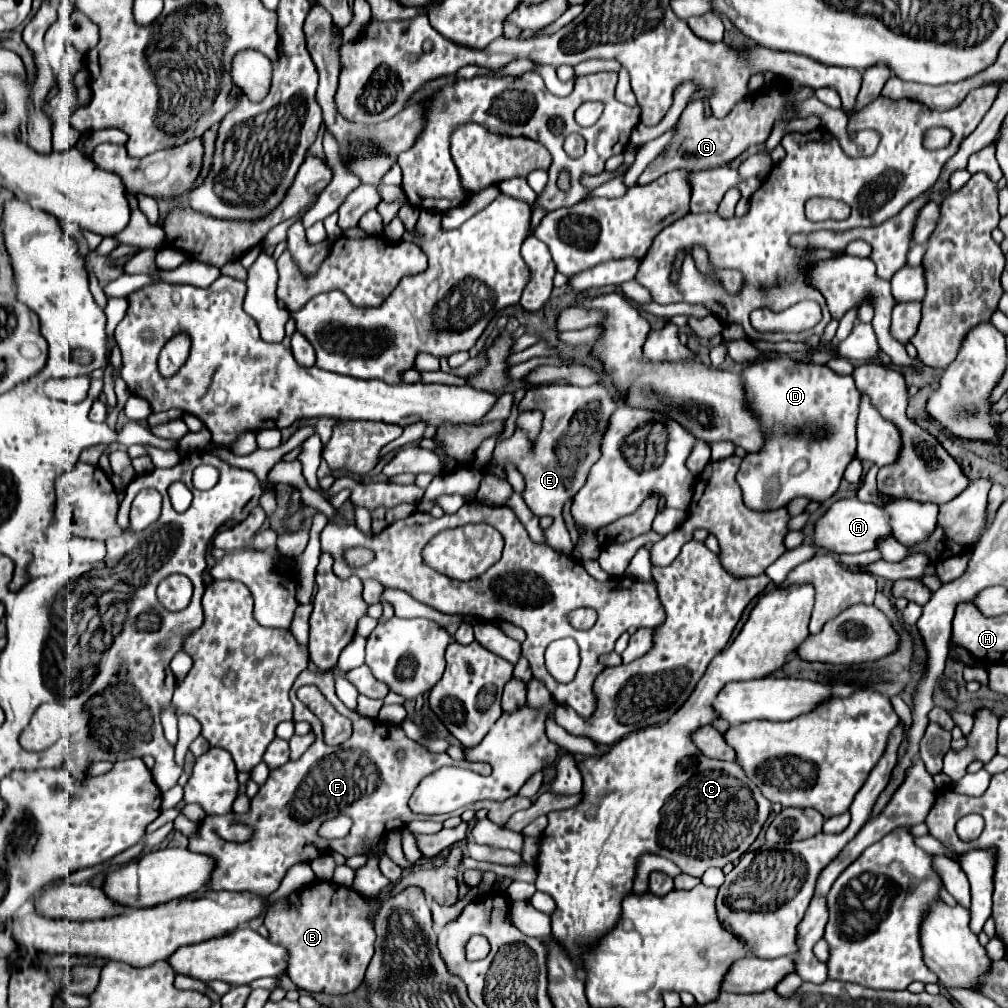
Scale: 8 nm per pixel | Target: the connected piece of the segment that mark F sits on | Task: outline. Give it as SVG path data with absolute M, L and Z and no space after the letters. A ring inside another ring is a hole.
M304 670L292 690L290 700L294 704L296 720L308 720L312 724L312 732L316 734L316 742L302 754L300 760L286 762L284 766L270 770L270 776L260 792L252 798L252 806L248 814L230 814L230 820L238 824L246 824L254 828L254 834L246 842L228 842L222 840L214 828L212 818L204 818L200 834L188 842L188 850L196 854L206 854L216 862L216 870L212 870L212 882L208 882L208 890L228 890L228 892L242 892L248 890L252 894L268 896L272 894L286 870L298 862L312 862L314 858L322 856L328 848L334 848L344 858L354 854L362 854L364 846L370 848L382 834L388 832L388 824L394 822L394 830L406 826L412 820L433 820L443 823L448 818L461 814L466 810L459 808L457 812L427 816L412 814L408 810L408 798L412 790L416 790L416 782L424 778L424 774L432 774L440 766L464 766L464 762L452 760L448 754L432 754L418 746L414 740L406 738L406 734L394 724L380 724L378 720L370 720L360 716L358 712L348 710L342 700L334 692L334 672L312 672ZM304 684L314 684L320 692L334 704L339 713L344 713L354 724L354 734L346 744L328 746L322 740L321 721L308 710L298 698L296 690ZM396 752L406 752L404 760L396 758ZM338 814L346 814L352 818L352 830L348 836L340 840L324 840L316 834L318 826L334 818Z

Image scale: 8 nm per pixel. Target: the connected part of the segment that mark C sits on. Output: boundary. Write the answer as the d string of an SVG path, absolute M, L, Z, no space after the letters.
M796 584L796 586L770 586L768 590L764 590L760 596L758 596L758 602L756 606L752 608L746 624L742 626L740 634L734 638L734 642L724 648L708 666L706 674L702 676L700 684L696 686L696 690L692 692L692 696L684 702L684 706L662 726L652 726L652 728L644 728L644 730L638 730L638 732L632 732L628 736L624 736L620 742L612 744L610 750L604 754L604 756L590 756L590 758L584 758L578 762L578 770L582 774L582 780L584 780L584 786L582 786L582 800L580 804L568 808L568 810L554 810L552 814L548 814L548 826L544 830L544 834L540 836L540 858L536 858L536 888L544 894L550 894L552 900L556 902L556 910L554 914L550 914L550 920L552 920L552 936L566 948L566 952L572 956L572 958L580 958L580 952L584 948L588 948L596 938L604 936L608 930L612 930L612 926L616 926L618 918L620 918L620 902L624 900L624 896L632 890L632 880L634 880L634 874L636 874L636 858L642 856L642 854L658 854L658 856L666 856L670 858L684 874L688 876L696 876L700 878L708 868L716 866L716 868L724 868L728 862L738 862L738 858L750 848L750 844L756 840L762 824L766 822L770 810L772 810L772 804L762 796L762 792L758 790L758 786L742 772L742 768L736 764L736 762L720 762L720 760L712 760L712 758L706 758L704 754L700 754L700 750L696 750L696 746L692 744L690 736L694 730L698 730L700 726L706 726L706 724L712 724L716 720L716 714L714 714L714 708L712 708L712 702L714 698L718 696L718 692L724 688L724 684L732 682L732 680L754 680L754 678L764 678L766 674L778 670L786 660L788 656L798 648L798 644L808 636L808 622L810 622L810 614L812 614L812 602L814 602L814 590L812 590L812 584Z

